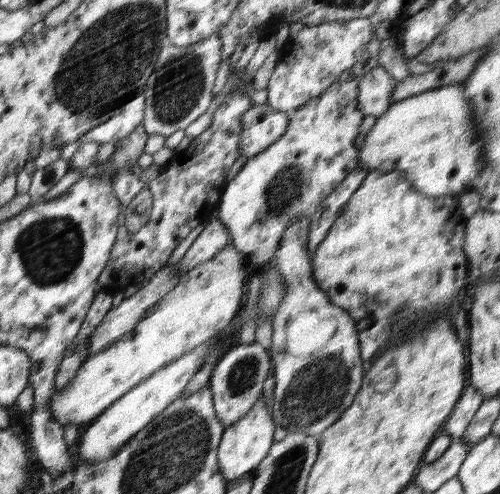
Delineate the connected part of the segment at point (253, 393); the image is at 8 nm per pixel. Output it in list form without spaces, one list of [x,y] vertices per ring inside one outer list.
[[[260,343],[238,344],[230,347],[220,358],[209,380],[209,388],[214,391],[216,413],[226,426],[238,422],[262,396],[262,386],[271,366],[268,351]]]

